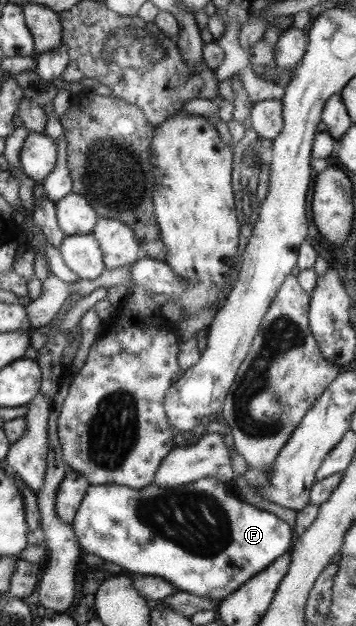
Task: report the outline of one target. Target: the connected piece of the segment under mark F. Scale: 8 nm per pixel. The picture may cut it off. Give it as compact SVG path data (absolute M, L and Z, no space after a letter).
M201 478L176 488L159 488L152 484L140 490L121 484L90 485L75 511L71 527L84 553L113 562L134 575L158 576L179 591L221 602L249 577L288 552L295 538L285 521L242 502L235 493L228 494L228 486L229 483L224 484L217 478Z

